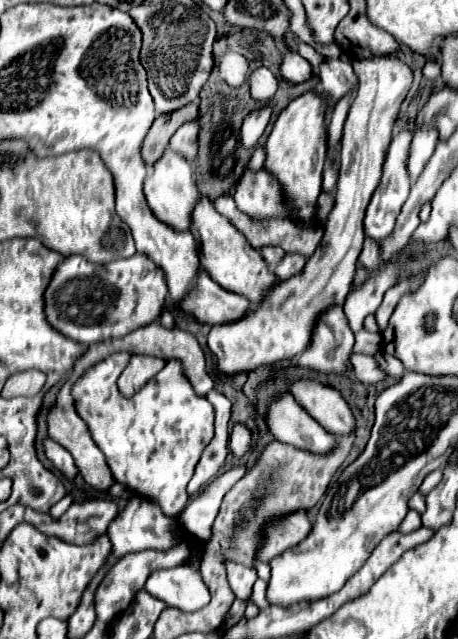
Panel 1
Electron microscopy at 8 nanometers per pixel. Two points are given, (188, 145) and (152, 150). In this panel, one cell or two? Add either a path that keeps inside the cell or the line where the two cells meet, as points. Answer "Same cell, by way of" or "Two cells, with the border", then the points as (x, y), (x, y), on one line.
Two cells, with the border (169, 147), (170, 140), (172, 139), (172, 136), (178, 131), (178, 128), (181, 128), (184, 124), (190, 123), (191, 121), (199, 121)

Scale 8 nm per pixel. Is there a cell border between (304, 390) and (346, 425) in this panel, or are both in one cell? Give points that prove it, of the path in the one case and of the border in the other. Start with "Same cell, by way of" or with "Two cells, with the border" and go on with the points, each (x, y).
Same cell, by way of (319, 400), (343, 427)

